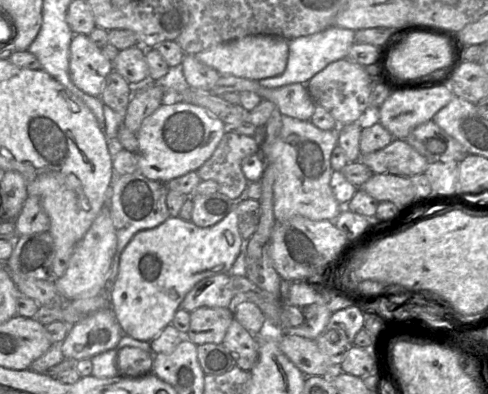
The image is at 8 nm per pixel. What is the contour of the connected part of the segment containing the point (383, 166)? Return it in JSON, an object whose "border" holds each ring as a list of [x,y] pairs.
{"border":[[[405,139],[393,141],[381,150],[362,155],[359,159],[373,174],[390,173],[398,176],[423,174],[428,160],[418,153]]]}

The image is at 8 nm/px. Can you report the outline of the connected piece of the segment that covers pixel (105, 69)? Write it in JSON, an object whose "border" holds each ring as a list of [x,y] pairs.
{"border":[[[75,34],[70,44],[69,73],[74,85],[84,93],[100,97],[113,63],[84,34]]]}

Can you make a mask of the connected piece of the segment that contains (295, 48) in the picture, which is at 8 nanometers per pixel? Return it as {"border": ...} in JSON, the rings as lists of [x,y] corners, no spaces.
{"border":[[[331,26],[317,33],[289,40],[289,55],[284,72],[279,76],[261,79],[259,83],[266,88],[279,88],[293,83],[307,84],[328,64],[346,58],[355,43],[354,35],[354,30]]]}

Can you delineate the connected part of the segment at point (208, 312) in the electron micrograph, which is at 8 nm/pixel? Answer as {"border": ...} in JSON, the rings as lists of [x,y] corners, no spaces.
{"border":[[[200,307],[190,313],[190,326],[185,337],[196,345],[222,344],[232,321],[233,307]]]}

